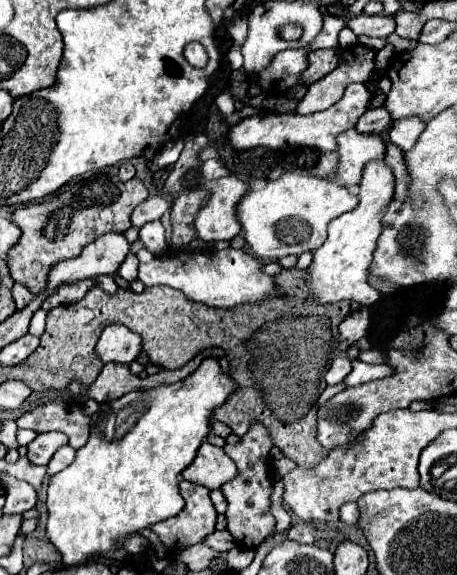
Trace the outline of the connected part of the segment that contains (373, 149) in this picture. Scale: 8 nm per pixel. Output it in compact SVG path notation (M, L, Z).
M348 129L336 137L338 143L338 167L334 179L346 185L356 187L362 179L362 171L370 161L382 161L386 153L386 143L390 141L388 131L362 135L356 129Z

